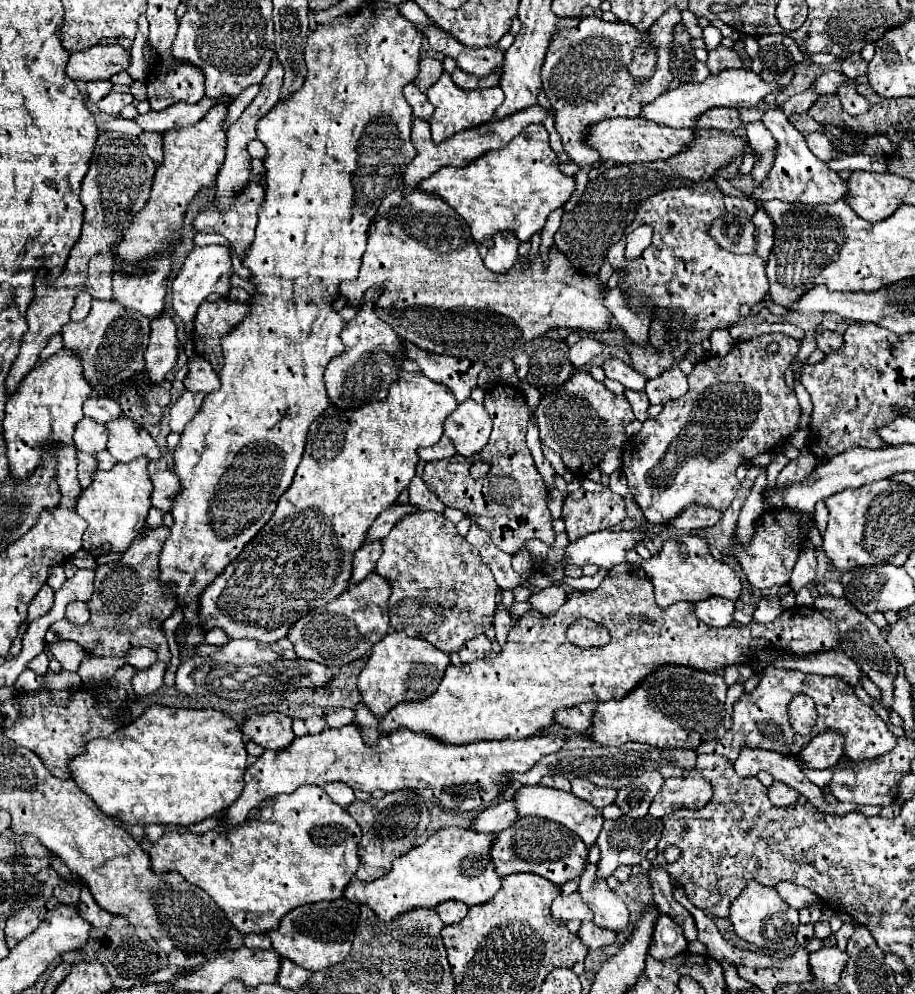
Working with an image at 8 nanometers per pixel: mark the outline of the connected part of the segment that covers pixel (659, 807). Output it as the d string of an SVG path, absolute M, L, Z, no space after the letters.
M692 768L690 774L680 780L680 778L668 778L662 786L662 790L656 794L652 806L650 806L650 816L654 818L664 818L672 814L672 810L700 810L706 806L712 798L712 786L702 778L702 774Z

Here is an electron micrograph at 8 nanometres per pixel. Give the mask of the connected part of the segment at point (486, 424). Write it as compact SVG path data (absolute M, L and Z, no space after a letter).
M472 398L458 404L458 408L444 422L444 434L454 442L460 456L478 454L486 446L490 432L490 416L486 414L484 406Z

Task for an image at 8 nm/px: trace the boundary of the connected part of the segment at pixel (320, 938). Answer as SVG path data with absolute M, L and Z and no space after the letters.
M338 898L332 902L306 904L306 906L298 906L290 910L282 918L280 926L276 930L270 930L268 936L272 940L272 948L278 950L282 958L292 960L294 964L306 970L318 972L322 968L342 962L348 956L352 940L354 940L358 916L360 916L360 906L346 898Z

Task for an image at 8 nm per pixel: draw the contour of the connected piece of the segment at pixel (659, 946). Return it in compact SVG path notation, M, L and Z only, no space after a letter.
M660 914L650 944L650 956L654 956L656 960L664 960L682 954L684 950L686 950L686 940L682 928L676 922L672 922L672 918L668 918L666 914Z

